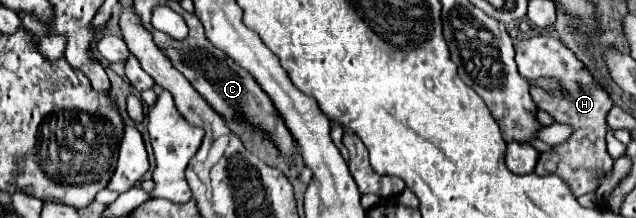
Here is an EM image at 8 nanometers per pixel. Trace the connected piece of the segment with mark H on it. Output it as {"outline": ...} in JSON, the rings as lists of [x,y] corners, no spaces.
{"outline":[[[532,36],[526,40],[516,42],[516,64],[520,74],[530,80],[532,84],[538,78],[554,78],[562,84],[562,96],[550,96],[546,90],[540,90],[534,86],[534,90],[530,90],[536,106],[540,110],[546,110],[554,122],[558,124],[568,124],[572,126],[572,136],[562,142],[556,144],[550,152],[542,152],[536,164],[536,174],[544,176],[544,174],[556,174],[562,180],[566,180],[574,192],[574,196],[582,196],[588,192],[596,192],[600,178],[606,176],[612,166],[614,160],[610,158],[608,150],[606,150],[606,116],[610,112],[610,108],[614,106],[612,98],[608,96],[608,92],[594,82],[592,74],[584,68],[584,64],[574,56],[574,52],[570,48],[566,48],[558,38],[552,36]]]}

